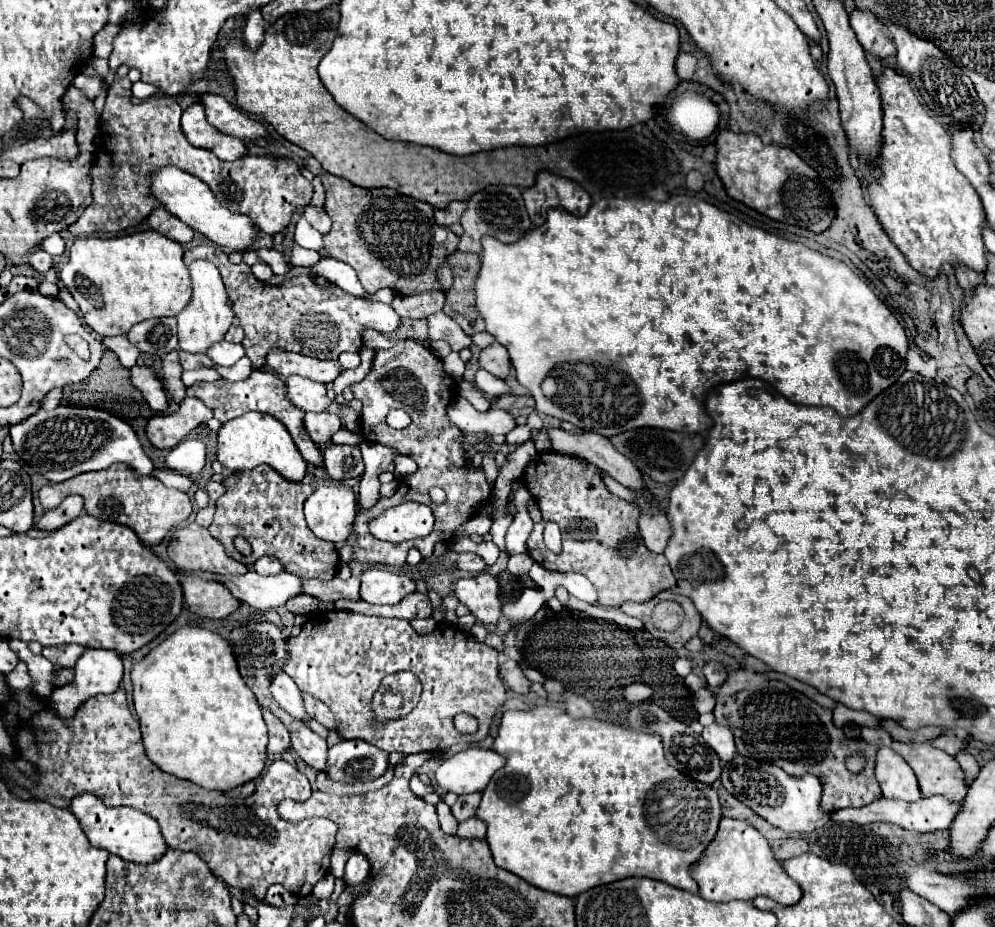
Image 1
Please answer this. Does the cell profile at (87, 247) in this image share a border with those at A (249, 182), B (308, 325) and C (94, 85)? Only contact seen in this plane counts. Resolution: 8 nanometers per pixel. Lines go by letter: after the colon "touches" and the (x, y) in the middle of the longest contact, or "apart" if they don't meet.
A: touches (85, 235)
B: touches (183, 259)
C: apart

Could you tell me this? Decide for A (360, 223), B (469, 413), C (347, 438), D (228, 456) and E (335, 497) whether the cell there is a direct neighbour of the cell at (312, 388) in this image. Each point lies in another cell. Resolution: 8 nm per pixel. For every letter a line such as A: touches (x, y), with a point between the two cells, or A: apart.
A: apart
B: apart
C: apart
D: apart
E: apart

